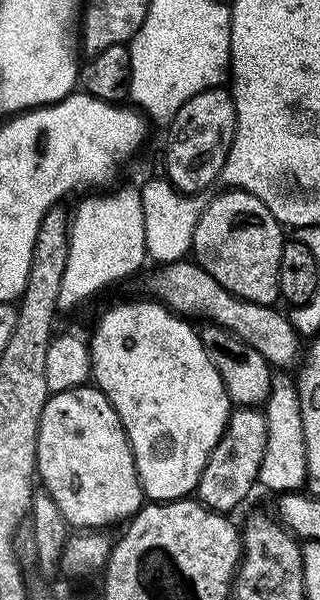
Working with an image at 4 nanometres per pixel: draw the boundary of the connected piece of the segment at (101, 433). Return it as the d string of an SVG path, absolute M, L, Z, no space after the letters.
M92 384L53 394L42 408L36 473L69 527L80 532L100 532L115 522L127 523L146 502L122 420L107 396Z

